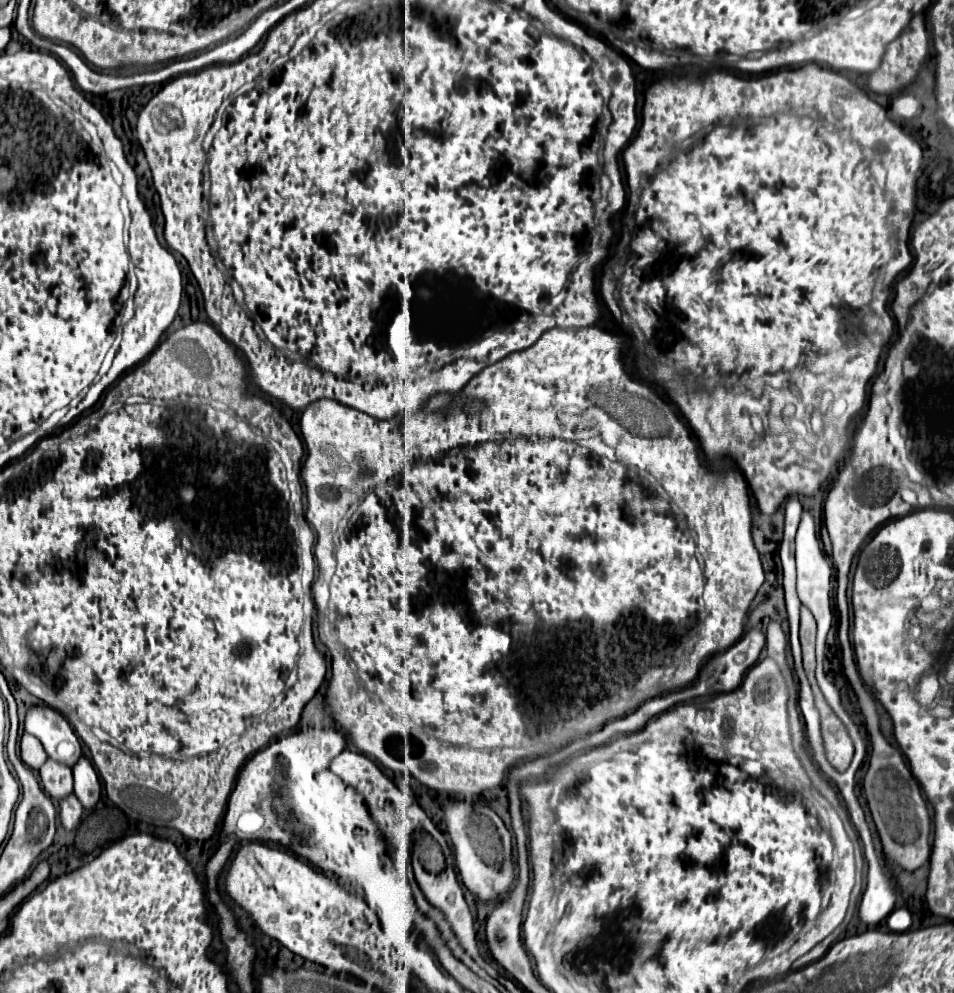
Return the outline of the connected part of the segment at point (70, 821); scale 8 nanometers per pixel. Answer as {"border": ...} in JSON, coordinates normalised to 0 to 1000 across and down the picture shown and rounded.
{"border":[[[78,800],[63,808],[63,818],[61,818],[61,822],[63,822],[63,828],[65,828],[65,832],[67,832],[69,838],[75,838],[75,836],[84,830],[86,820],[88,820],[88,814],[86,814],[86,810],[80,806]]]}

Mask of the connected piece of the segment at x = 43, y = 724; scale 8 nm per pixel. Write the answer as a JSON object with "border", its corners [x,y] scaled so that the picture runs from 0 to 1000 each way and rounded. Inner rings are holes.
{"border":[[[50,711],[31,713],[25,733],[29,739],[38,741],[44,747],[50,763],[71,773],[75,773],[84,765],[86,751],[82,747],[82,741],[63,717]]]}

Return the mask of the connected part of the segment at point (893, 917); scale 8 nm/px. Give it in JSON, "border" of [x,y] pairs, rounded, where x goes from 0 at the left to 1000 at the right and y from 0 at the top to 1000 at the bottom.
{"border":[[[943,914],[943,916],[937,916],[933,922],[931,922],[931,935],[935,939],[950,939],[954,935],[954,928],[956,928],[956,922],[950,914]]]}

